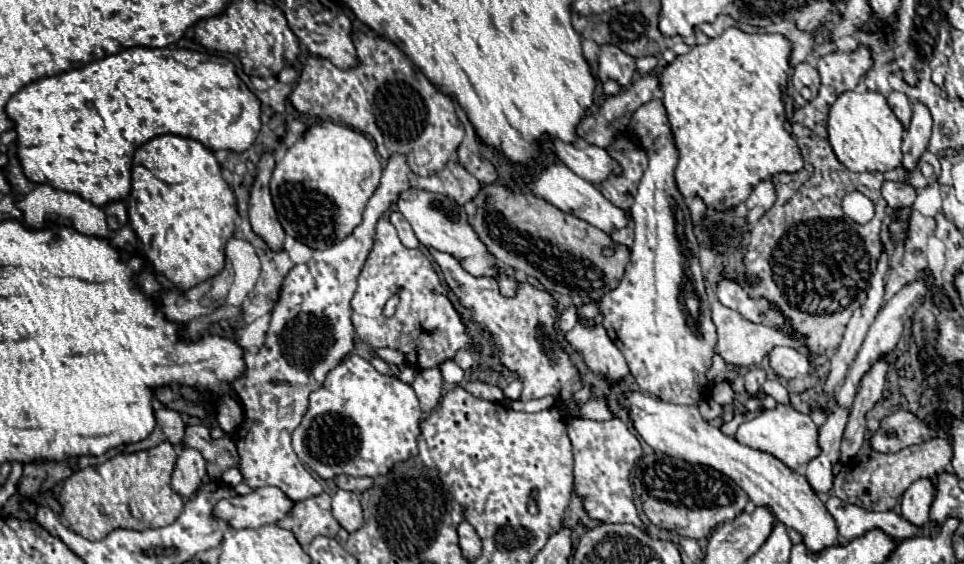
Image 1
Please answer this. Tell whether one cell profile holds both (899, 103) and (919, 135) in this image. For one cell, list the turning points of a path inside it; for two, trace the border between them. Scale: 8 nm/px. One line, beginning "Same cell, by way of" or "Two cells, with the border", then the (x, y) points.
Two cells, with the border (905, 129), (909, 128), (911, 119), (913, 118), (911, 101)

